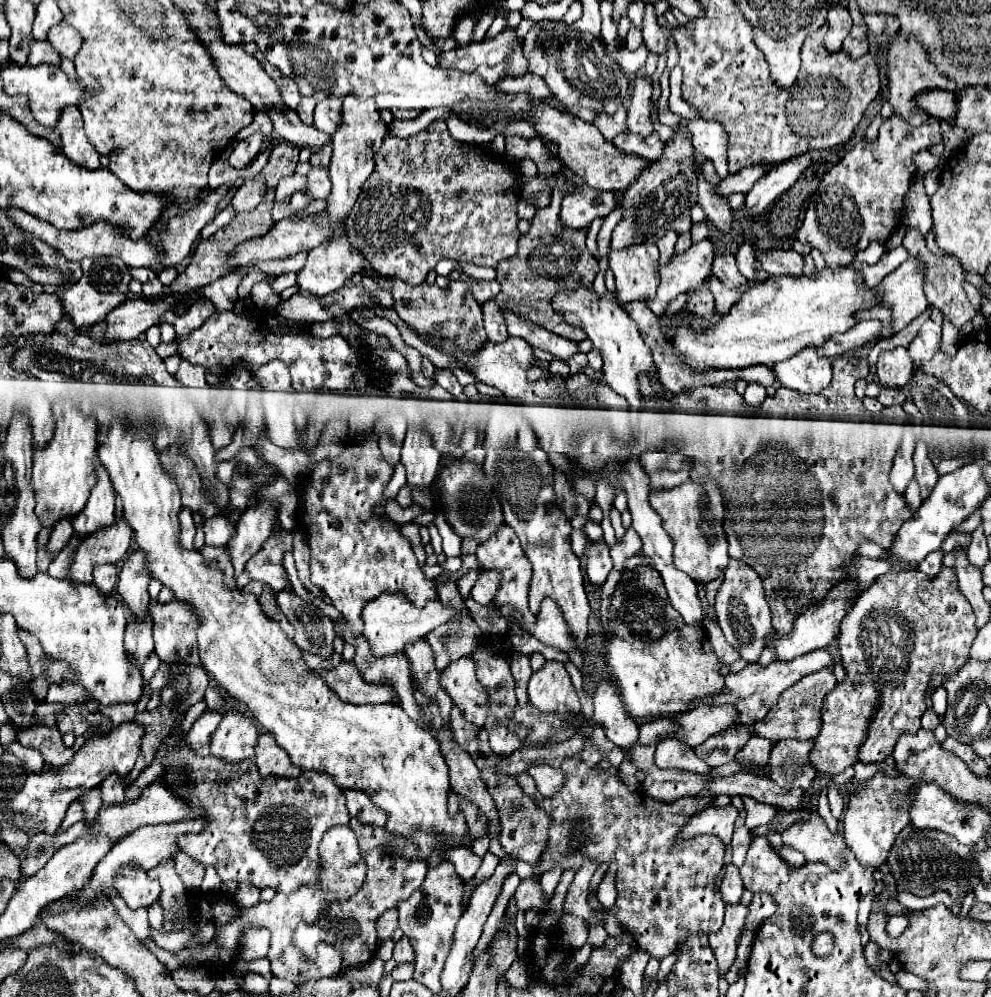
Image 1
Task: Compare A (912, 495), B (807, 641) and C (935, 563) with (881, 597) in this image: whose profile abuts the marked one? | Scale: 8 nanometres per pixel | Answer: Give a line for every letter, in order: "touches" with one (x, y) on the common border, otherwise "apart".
A: apart
B: touches (845, 614)
C: touches (928, 575)

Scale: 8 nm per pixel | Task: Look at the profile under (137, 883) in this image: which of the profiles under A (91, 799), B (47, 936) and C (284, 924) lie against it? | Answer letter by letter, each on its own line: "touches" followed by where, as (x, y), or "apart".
A: apart
B: apart
C: touches (158, 884)

